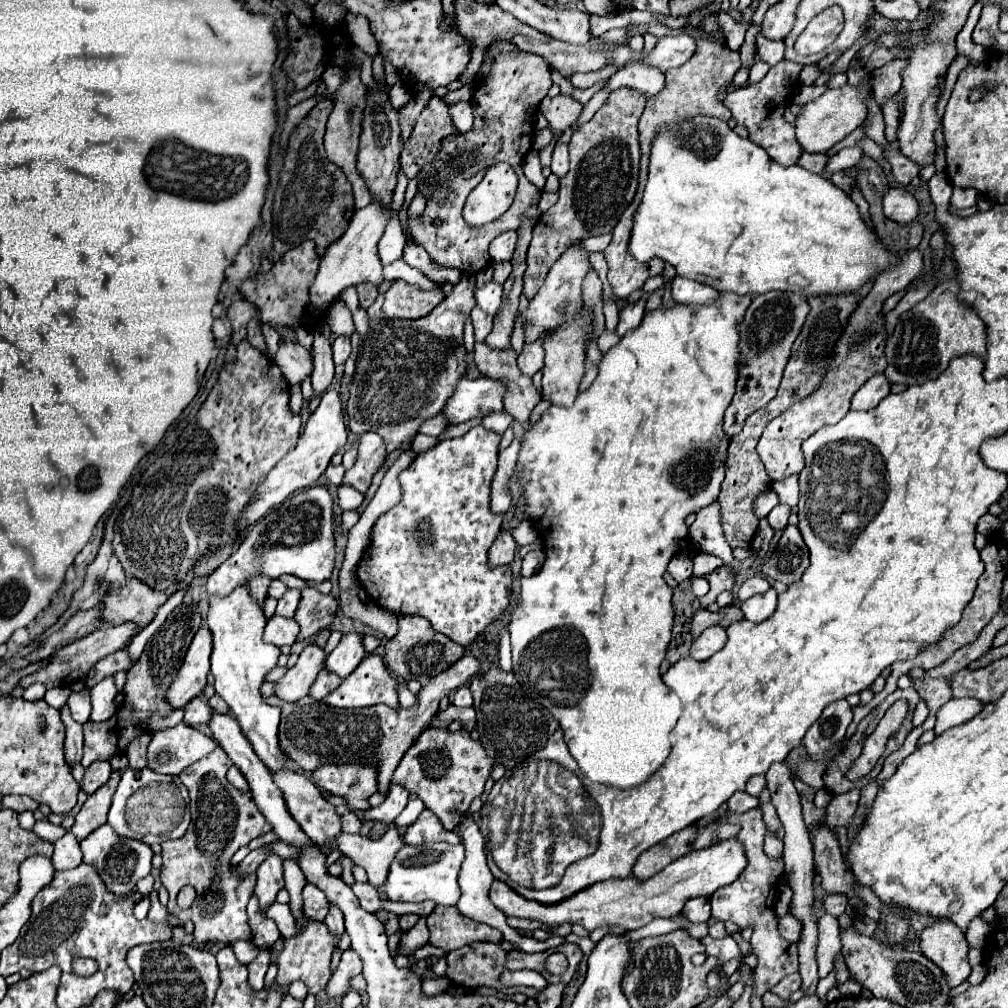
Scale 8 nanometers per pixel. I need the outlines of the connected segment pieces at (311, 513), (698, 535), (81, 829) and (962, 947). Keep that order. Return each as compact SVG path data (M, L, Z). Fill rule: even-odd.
M313 486L293 494L279 508L273 508L251 526L239 550L207 578L207 596L227 596L235 588L247 586L251 576L257 574L269 578L293 574L307 582L323 582L331 576L333 566L333 498L327 488Z
M711 502L707 508L697 512L693 526L689 528L689 546L693 552L705 552L713 556L721 556L725 564L733 562L733 550L727 544L721 528L721 512L719 502Z
M113 772L109 782L87 798L81 812L75 816L75 824L71 828L71 832L77 840L87 838L93 830L97 830L99 826L103 826L107 822L107 812L111 808L111 800L117 790L117 784L119 784L119 772Z
M933 920L931 926L923 928L919 936L919 948L945 972L951 988L959 986L971 974L967 960L969 942L965 932L955 922Z

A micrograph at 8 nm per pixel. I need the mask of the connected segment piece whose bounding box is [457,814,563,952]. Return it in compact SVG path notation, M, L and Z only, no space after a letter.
M467 814L467 816L463 816L463 820L461 820L461 824L459 824L457 830L461 832L461 842L465 844L465 862L463 862L461 874L459 874L459 886L461 886L461 900L457 902L459 912L463 912L465 916L471 916L473 920L487 922L489 926L501 930L503 938L505 938L509 944L513 944L515 950L541 952L541 950L549 950L549 948L559 946L559 944L563 942L563 938L549 938L549 940L545 940L545 942L539 942L539 940L533 940L533 938L529 938L529 936L523 936L523 934L515 932L515 930L505 922L505 916L503 916L503 914L491 904L491 900L489 900L489 888L491 888L491 884L493 884L495 878L493 878L493 874L489 872L489 868L487 868L487 858L485 858L485 850L483 850L483 848L485 848L485 840L483 840L483 836L481 836L481 830L479 830L477 822L473 820L471 814Z

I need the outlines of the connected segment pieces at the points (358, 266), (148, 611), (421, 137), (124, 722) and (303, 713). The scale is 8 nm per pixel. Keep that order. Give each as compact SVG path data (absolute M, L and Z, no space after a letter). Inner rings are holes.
M375 200L375 204L371 202L367 208L357 210L353 214L347 232L339 240L335 240L331 244L331 248L327 248L327 252L321 258L317 278L315 278L313 286L311 286L309 310L311 310L313 316L323 316L327 306L337 298L337 294L343 288L357 286L361 282L383 284L383 264L379 260L377 244L383 238L387 224L391 222L391 214L393 214L393 204L385 206L381 200Z
M127 578L127 586L121 590L109 590L103 598L105 612L103 622L121 624L121 622L135 622L139 628L145 628L153 616L155 608L159 608L177 588L169 588L165 592L155 592L149 586L141 584L135 578Z
M431 96L429 104L417 118L417 126L413 128L413 134L403 144L399 158L403 172L409 178L415 178L417 172L435 158L441 140L455 134L459 132L449 116L449 104L439 96Z
M183 602L181 606L177 606L167 616L165 624L147 642L141 658L127 672L127 682L125 682L125 688L123 688L123 694L125 694L123 706L105 722L89 720L89 722L83 724L85 752L83 752L81 764L85 768L89 768L89 764L93 764L95 760L111 760L113 756L125 752L127 746L137 736L149 732L147 726L149 726L153 714L169 716L173 712L173 708L165 700L165 692L167 692L169 684L173 682L173 678L177 676L177 670L183 664L185 652L187 652L195 632L199 630L199 626L201 626L201 614L199 614L199 606L193 604L193 602ZM111 720L117 720L117 724L111 726Z
M467 654L463 656L455 668L447 668L439 676L435 676L427 686L419 692L419 704L411 710L405 708L389 708L385 704L367 706L367 708L335 708L325 702L319 702L311 696L303 696L297 702L285 702L277 696L265 698L269 704L281 708L281 728L279 728L279 744L283 752L295 760L303 770L315 770L323 764L371 764L377 770L377 786L381 794L389 792L391 776L413 744L413 740L431 724L435 712L439 712L441 698L453 694L459 686L463 686L469 678L479 672L481 660Z

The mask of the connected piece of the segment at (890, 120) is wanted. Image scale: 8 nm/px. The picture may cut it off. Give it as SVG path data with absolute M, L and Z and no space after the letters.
M889 100L885 106L883 106L883 116L885 116L885 138L889 142L895 140L895 134L897 134L897 128L899 128L899 110L897 110L897 100Z

